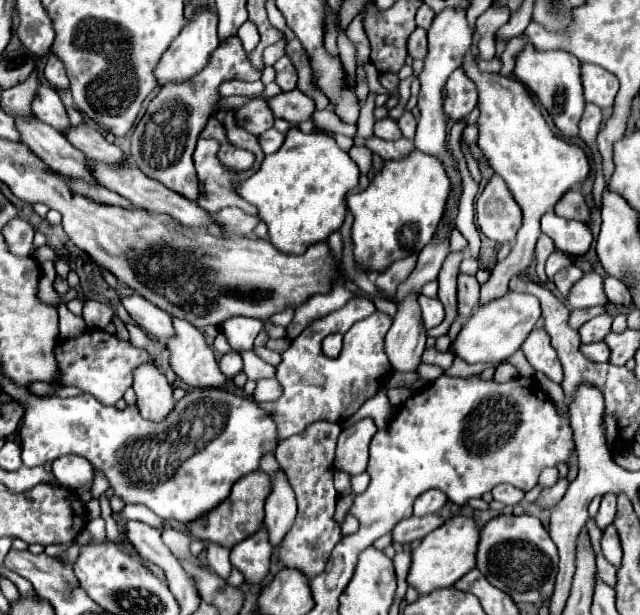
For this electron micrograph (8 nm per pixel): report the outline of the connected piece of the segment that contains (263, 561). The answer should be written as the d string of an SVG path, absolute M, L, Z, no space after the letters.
M261 524L255 534L231 548L231 564L243 572L247 582L261 582L269 572L271 552L273 546L269 542L269 534L265 524Z

